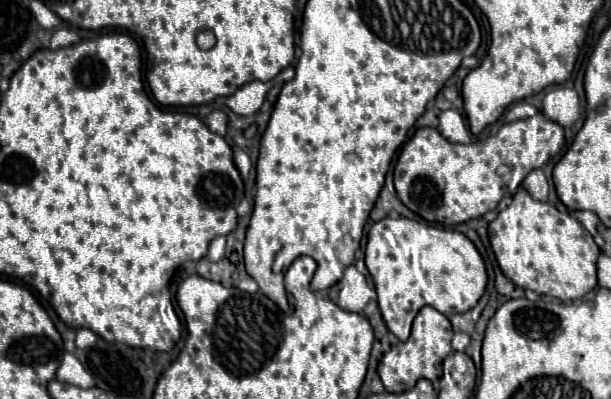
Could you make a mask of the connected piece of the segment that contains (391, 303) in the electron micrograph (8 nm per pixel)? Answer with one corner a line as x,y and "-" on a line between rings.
385,216
383,220
379,220
371,226
367,250
365,250
365,266
375,284
381,316
383,316
389,332
395,334
399,340
409,338
411,322
423,306
433,306
435,310
439,310
445,316
467,312
479,302
479,298
485,290
485,284
487,284
487,272
485,272
483,258
467,236
463,236
456,230
409,218

